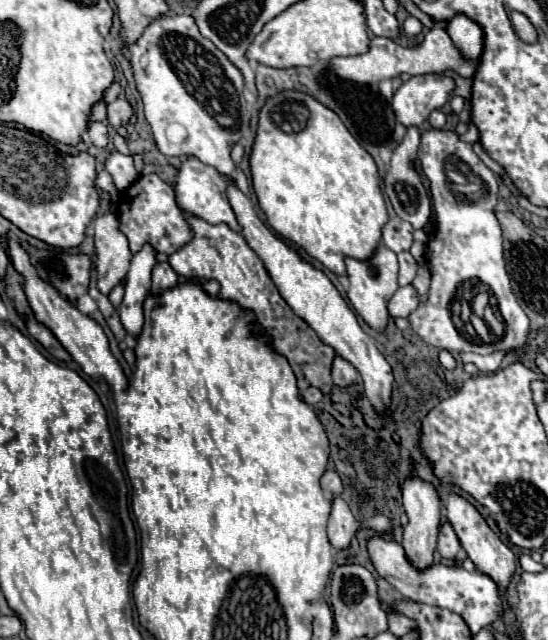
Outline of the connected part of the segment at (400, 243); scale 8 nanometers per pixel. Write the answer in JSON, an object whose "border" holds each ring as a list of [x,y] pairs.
{"border":[[[389,220],[383,228],[383,244],[395,254],[409,250],[413,242],[413,228],[409,222],[393,222]]]}

